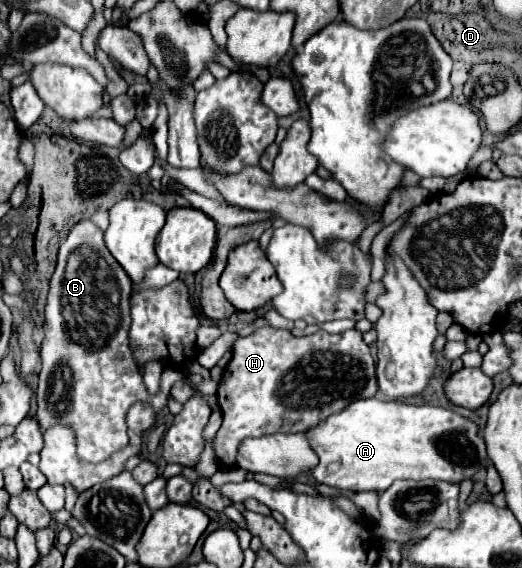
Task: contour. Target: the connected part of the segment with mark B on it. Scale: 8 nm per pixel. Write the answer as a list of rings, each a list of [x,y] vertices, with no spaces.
[[[81,220],[73,226],[67,238],[59,246],[57,254],[57,268],[49,282],[47,306],[45,306],[45,324],[43,332],[45,338],[41,342],[41,360],[43,368],[39,372],[37,382],[37,420],[41,430],[55,426],[55,424],[69,424],[77,434],[77,454],[83,462],[103,462],[119,448],[127,446],[127,424],[125,414],[131,404],[145,400],[149,402],[155,412],[161,412],[167,406],[169,390],[177,380],[183,380],[181,370],[165,368],[161,374],[161,392],[151,396],[143,384],[143,376],[137,370],[137,362],[129,348],[129,292],[133,284],[119,262],[107,252],[103,242],[103,232],[91,222]]]

